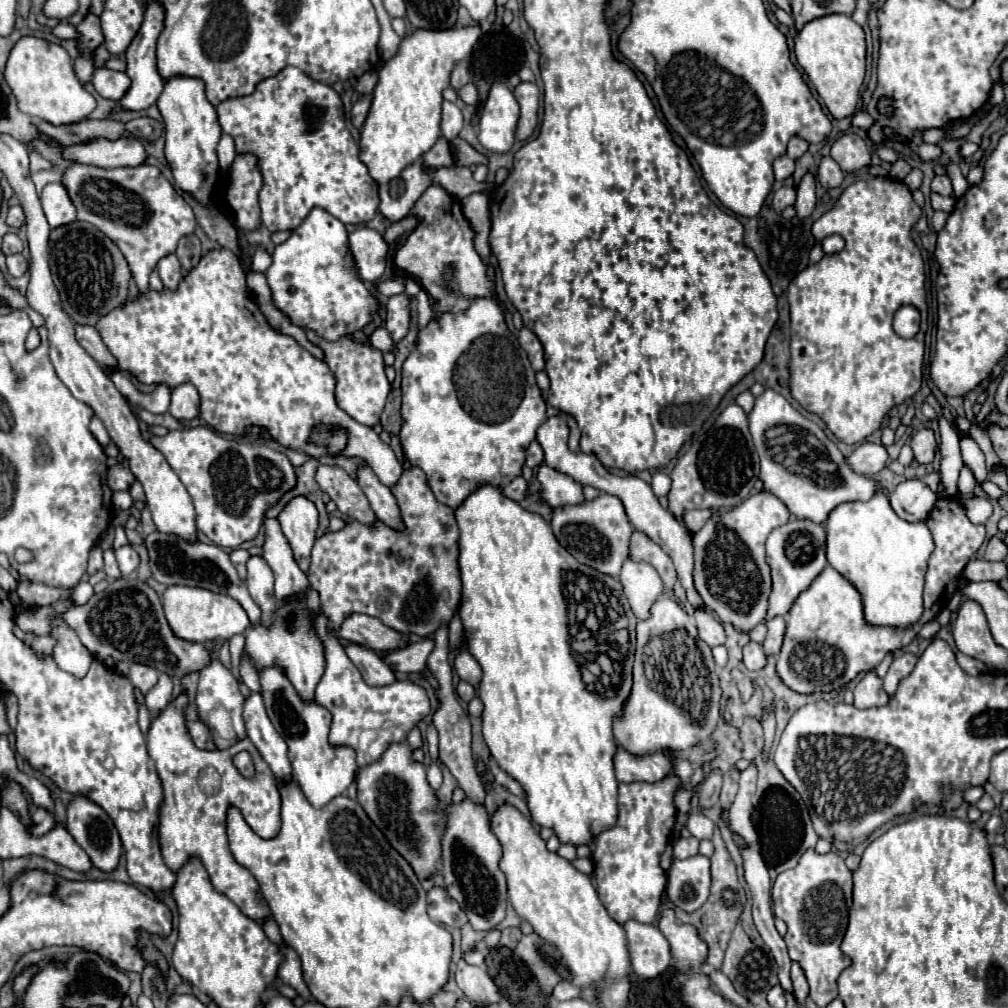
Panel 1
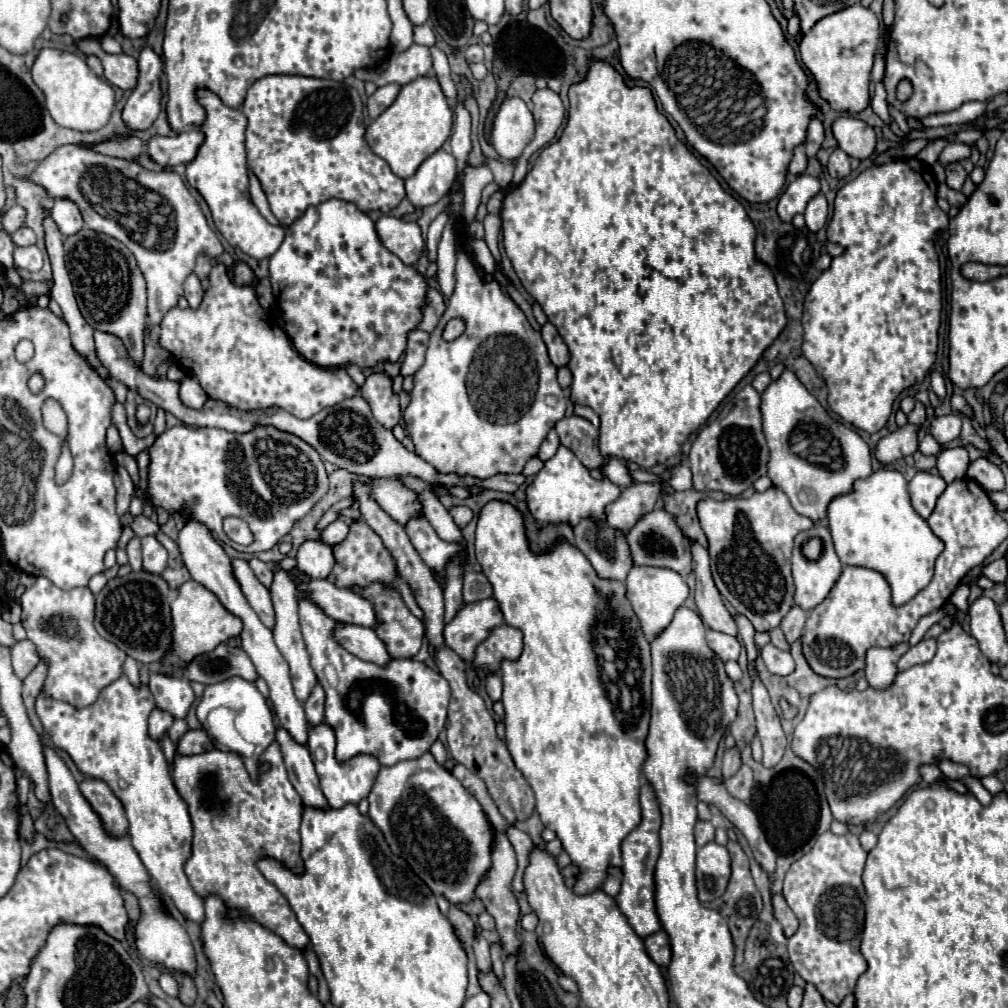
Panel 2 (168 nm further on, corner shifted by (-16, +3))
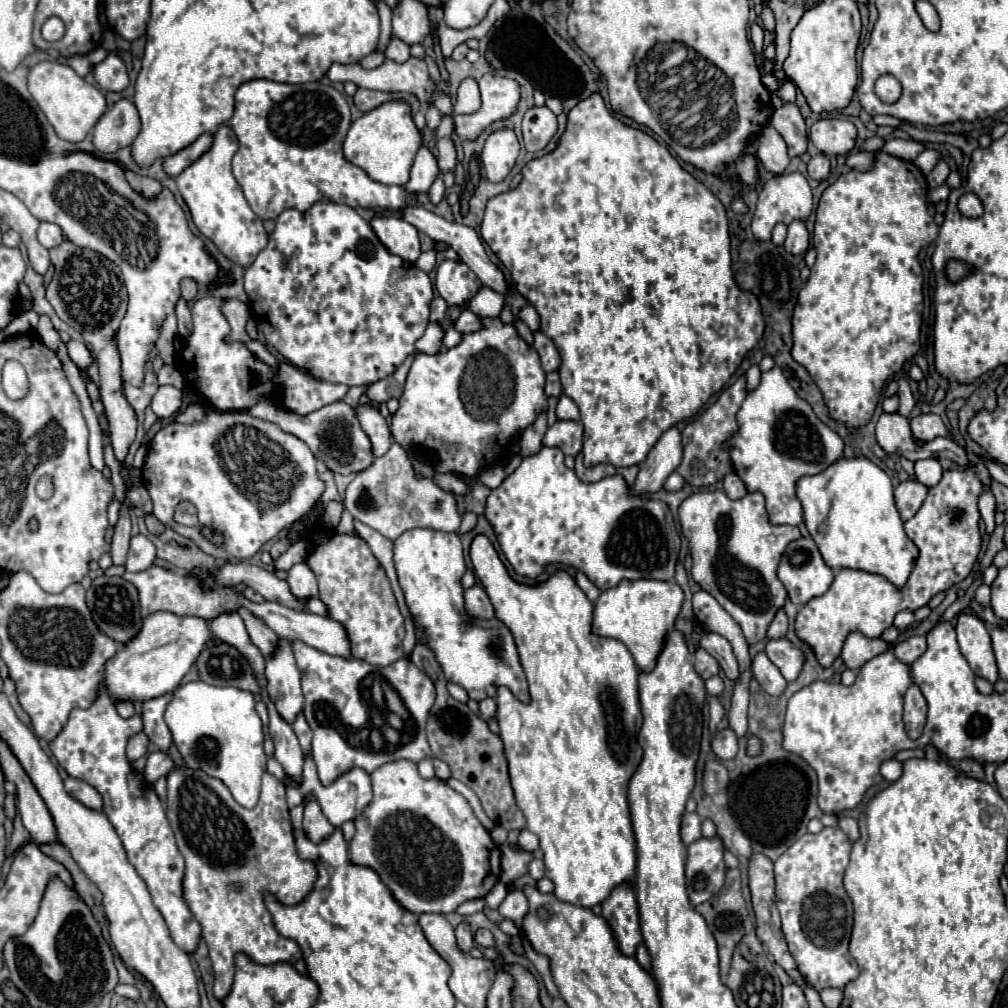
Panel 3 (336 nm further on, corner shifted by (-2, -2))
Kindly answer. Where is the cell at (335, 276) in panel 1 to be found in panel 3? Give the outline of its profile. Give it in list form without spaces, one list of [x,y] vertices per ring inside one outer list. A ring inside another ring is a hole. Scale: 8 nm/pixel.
[[[318,201],[308,211],[282,211],[268,247],[258,253],[256,261],[244,273],[244,289],[250,311],[268,345],[312,377],[348,387],[368,387],[392,375],[414,353],[414,343],[428,325],[430,301],[434,297],[428,273],[392,255],[368,221],[352,207],[332,201]]]

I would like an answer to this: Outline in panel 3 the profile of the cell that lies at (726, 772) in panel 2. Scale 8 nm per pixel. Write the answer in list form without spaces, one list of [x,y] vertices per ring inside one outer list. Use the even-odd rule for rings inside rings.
[[[728,727],[716,733],[714,741],[712,741],[712,749],[720,759],[734,759],[736,751],[738,751],[738,737],[736,733]]]

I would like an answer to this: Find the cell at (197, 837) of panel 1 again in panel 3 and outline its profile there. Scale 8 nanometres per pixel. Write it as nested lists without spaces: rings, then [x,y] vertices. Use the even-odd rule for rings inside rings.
[[[174,769],[168,773],[168,799],[166,799],[166,815],[168,815],[168,821],[170,821],[170,827],[176,835],[176,843],[178,843],[178,849],[186,861],[186,875],[184,875],[184,895],[186,895],[186,903],[190,905],[194,917],[200,921],[202,925],[202,937],[210,949],[210,959],[212,959],[212,965],[214,965],[214,997],[216,1001],[222,1001],[230,989],[232,989],[232,983],[234,983],[234,959],[238,953],[244,953],[248,955],[254,963],[258,965],[274,965],[274,963],[296,963],[300,957],[302,957],[302,951],[298,947],[298,943],[294,939],[288,939],[288,937],[282,937],[274,923],[272,923],[272,915],[270,911],[266,909],[264,905],[264,893],[272,893],[276,897],[278,903],[282,905],[298,905],[304,901],[304,897],[312,891],[314,887],[314,881],[318,877],[318,869],[316,869],[316,863],[314,861],[306,861],[306,859],[300,859],[298,851],[296,851],[296,843],[294,843],[294,833],[292,833],[292,823],[290,823],[290,815],[288,815],[288,805],[286,805],[286,793],[284,793],[284,783],[274,779],[270,773],[264,773],[262,777],[262,791],[260,791],[260,801],[254,809],[244,809],[242,805],[238,805],[232,797],[232,793],[226,789],[226,785],[222,785],[222,781],[214,779],[214,777],[206,777],[206,773],[194,773],[192,769]]]

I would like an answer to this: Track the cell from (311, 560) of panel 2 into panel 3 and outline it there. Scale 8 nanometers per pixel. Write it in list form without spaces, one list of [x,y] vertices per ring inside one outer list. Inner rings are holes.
[[[298,563],[294,565],[294,569],[288,571],[288,587],[292,591],[292,595],[298,601],[306,601],[310,597],[318,597],[318,585],[316,585],[316,577],[314,573],[310,573],[306,563]]]

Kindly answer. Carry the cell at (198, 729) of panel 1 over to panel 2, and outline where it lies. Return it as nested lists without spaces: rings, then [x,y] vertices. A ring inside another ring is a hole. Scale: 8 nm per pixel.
[[[202,728],[188,730],[176,746],[176,750],[180,754],[200,754],[200,752],[206,752],[206,750],[212,750],[212,748],[214,748],[214,742],[210,740],[206,730],[202,730]]]

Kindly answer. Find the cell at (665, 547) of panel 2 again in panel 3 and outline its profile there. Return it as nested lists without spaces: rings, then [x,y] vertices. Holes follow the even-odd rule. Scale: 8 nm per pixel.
[[[542,447],[538,453],[524,457],[518,469],[506,477],[500,487],[490,491],[484,515],[508,563],[522,577],[536,579],[548,563],[560,563],[582,571],[602,591],[618,585],[622,579],[674,581],[680,535],[668,505],[632,495],[622,475],[612,475],[598,483],[580,481],[576,473],[564,465],[564,453],[558,447]]]

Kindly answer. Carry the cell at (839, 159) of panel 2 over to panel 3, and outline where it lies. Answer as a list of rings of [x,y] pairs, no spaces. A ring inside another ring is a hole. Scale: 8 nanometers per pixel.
[[[816,155],[808,161],[808,177],[822,181],[828,175],[830,175],[830,163],[828,163],[826,155]]]

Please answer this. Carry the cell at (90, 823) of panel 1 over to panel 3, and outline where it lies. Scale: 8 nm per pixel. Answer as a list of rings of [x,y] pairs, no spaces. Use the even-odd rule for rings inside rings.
[[[68,777],[68,779],[64,781],[64,789],[66,789],[74,799],[78,799],[80,803],[84,803],[86,807],[98,809],[98,811],[102,809],[102,797],[100,797],[98,791],[96,791],[92,785],[88,785],[86,781]]]

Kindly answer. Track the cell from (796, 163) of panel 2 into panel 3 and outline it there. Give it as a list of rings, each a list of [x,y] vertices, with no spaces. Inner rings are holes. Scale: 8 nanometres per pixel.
[[[764,125],[760,129],[758,141],[758,163],[772,175],[784,173],[784,169],[790,163],[790,157],[786,153],[786,143],[782,141],[782,135],[772,125]]]

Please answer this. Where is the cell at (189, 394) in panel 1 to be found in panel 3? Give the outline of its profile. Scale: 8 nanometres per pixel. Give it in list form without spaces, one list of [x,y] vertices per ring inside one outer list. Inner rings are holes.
[[[162,385],[154,393],[150,409],[160,419],[168,419],[168,417],[174,417],[178,413],[180,405],[182,405],[182,391],[176,389],[176,387],[172,387],[172,385]]]

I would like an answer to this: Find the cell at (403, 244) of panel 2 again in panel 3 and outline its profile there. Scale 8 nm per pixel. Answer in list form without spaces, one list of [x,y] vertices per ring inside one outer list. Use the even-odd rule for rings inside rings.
[[[388,215],[388,217],[374,217],[370,225],[378,235],[378,239],[390,249],[390,253],[410,263],[414,263],[420,257],[418,229],[408,221]]]

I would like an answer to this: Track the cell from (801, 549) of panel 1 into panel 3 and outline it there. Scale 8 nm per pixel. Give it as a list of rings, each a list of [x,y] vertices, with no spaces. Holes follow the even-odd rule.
[[[802,537],[786,547],[778,577],[784,583],[790,601],[802,607],[828,591],[834,581],[834,571],[824,563],[816,543],[810,537]]]

